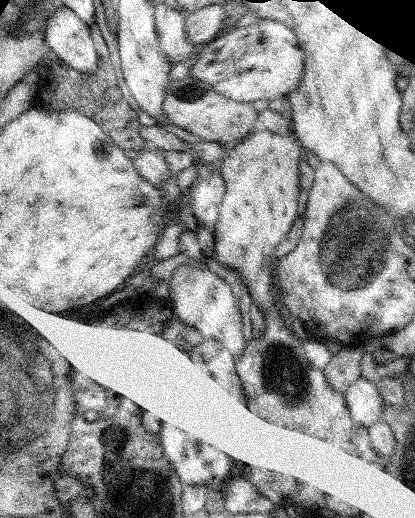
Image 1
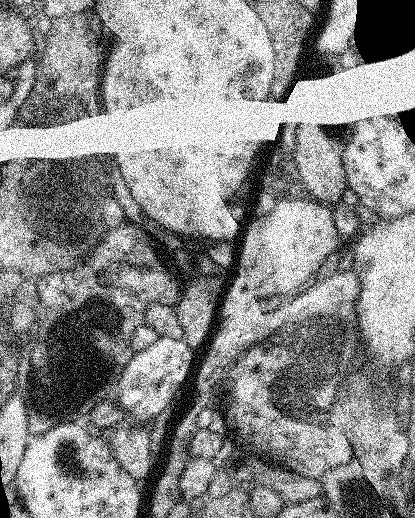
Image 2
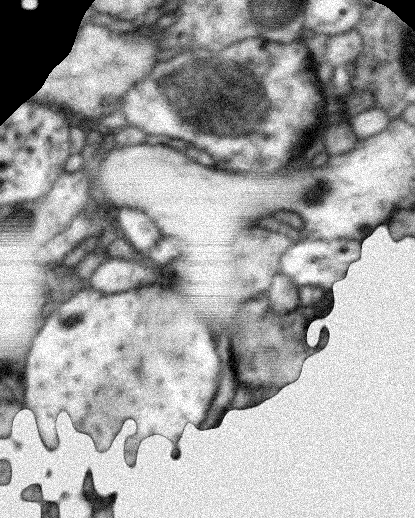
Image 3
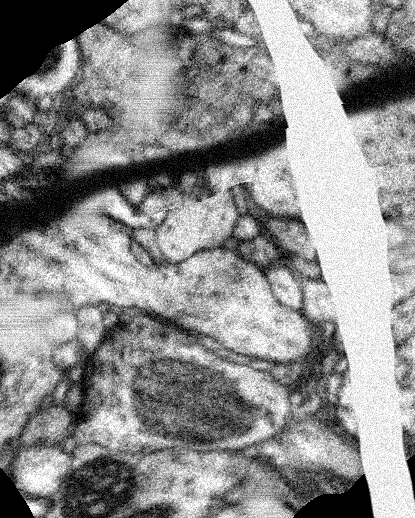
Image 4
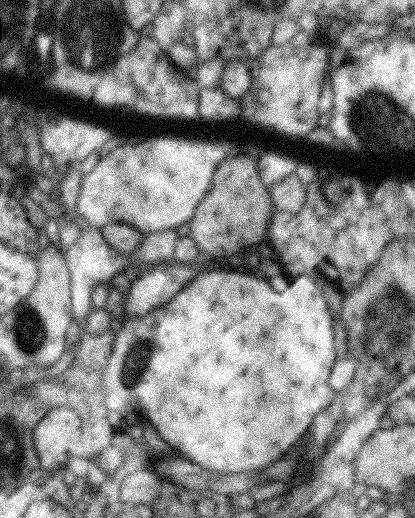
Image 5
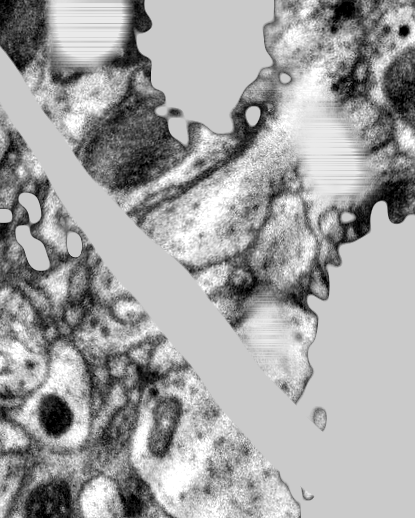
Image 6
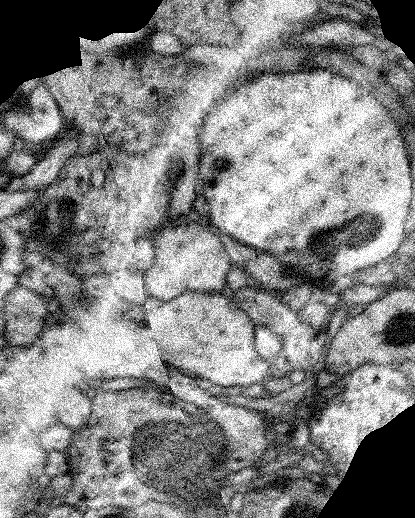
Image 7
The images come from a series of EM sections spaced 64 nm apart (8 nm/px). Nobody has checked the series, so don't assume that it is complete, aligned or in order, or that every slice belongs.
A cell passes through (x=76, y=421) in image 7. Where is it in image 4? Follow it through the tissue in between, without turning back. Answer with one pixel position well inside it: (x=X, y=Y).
(x=92, y=328)

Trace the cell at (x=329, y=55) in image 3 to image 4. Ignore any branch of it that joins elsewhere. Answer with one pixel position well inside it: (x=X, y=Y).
(x=53, y=424)

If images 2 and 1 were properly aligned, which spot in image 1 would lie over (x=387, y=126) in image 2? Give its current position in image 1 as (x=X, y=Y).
(x=219, y=44)

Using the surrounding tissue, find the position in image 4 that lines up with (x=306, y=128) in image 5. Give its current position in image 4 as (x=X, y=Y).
(x=54, y=231)

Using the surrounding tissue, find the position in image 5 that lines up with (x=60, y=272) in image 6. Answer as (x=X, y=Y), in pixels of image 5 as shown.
(x=55, y=183)

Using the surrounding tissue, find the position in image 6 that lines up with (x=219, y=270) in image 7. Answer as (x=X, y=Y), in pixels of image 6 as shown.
(x=255, y=268)

